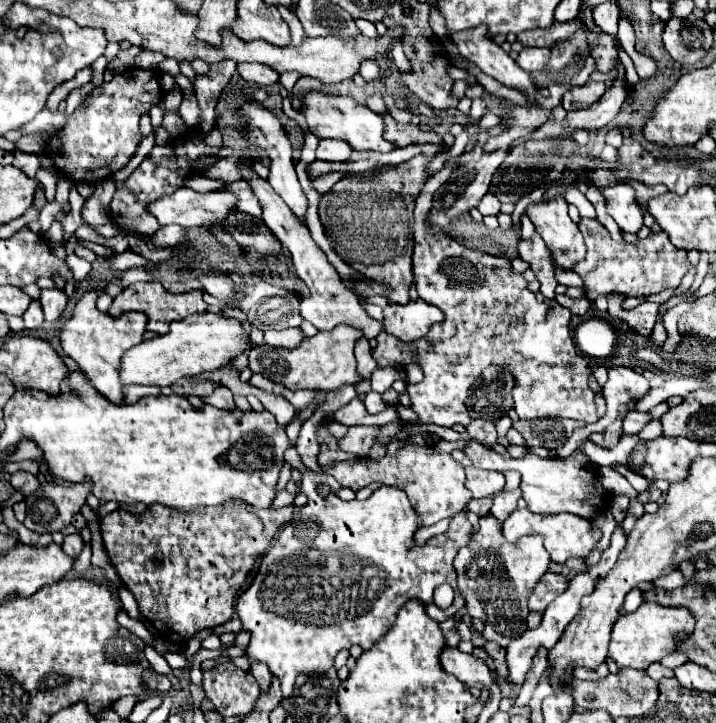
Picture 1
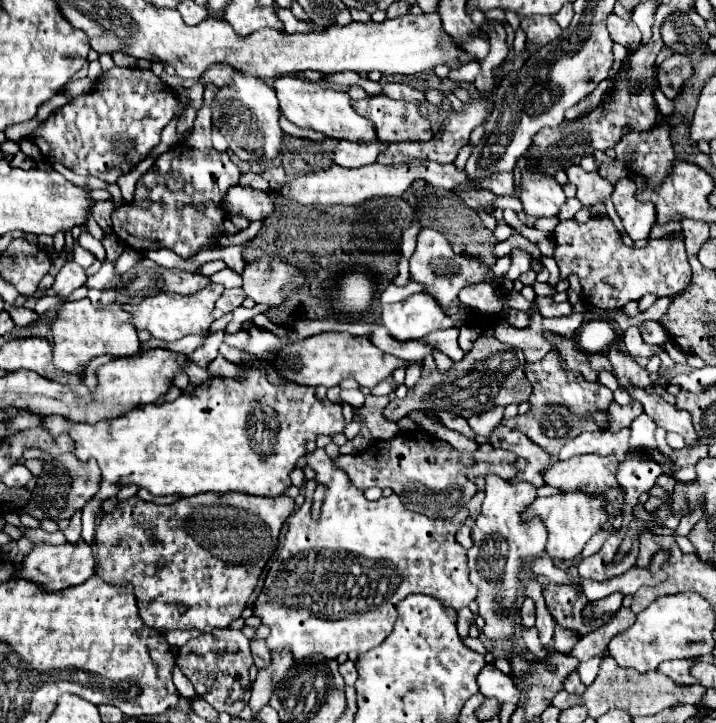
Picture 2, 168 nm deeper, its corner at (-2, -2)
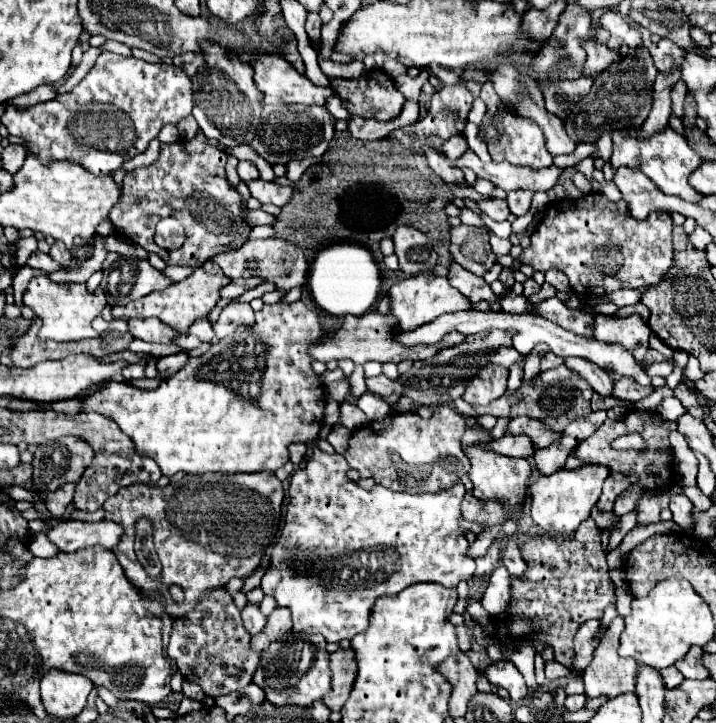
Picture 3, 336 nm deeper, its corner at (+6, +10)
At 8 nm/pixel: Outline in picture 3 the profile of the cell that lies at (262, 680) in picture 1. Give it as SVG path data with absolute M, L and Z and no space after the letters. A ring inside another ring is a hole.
M246 604L246 608L242 610L242 622L250 636L256 636L266 626L264 614L258 610L258 606L252 606L252 604Z

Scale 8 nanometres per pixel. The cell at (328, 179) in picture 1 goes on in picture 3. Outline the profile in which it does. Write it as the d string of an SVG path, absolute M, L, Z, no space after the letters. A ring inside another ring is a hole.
M470 148L452 162L458 168L470 168L474 170L476 178L490 180L494 186L510 192L510 190L550 190L562 168L550 166L542 170L530 170L530 168L520 168L512 166L510 162L482 162Z

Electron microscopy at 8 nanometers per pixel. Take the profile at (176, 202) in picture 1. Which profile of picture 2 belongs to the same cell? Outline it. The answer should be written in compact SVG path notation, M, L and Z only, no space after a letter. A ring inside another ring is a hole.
M234 186L226 194L228 216L232 212L240 212L250 222L254 222L254 220L264 220L266 216L270 216L274 208L276 208L276 202L272 200L272 196L268 196L266 192L254 190L250 186Z

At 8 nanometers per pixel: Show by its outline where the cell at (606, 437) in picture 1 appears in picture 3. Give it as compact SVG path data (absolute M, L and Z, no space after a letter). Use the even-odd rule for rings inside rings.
M620 378L618 382L614 382L614 398L626 400L626 402L638 402L642 398L646 398L652 392L652 386L640 386L638 382L630 380L630 378Z

